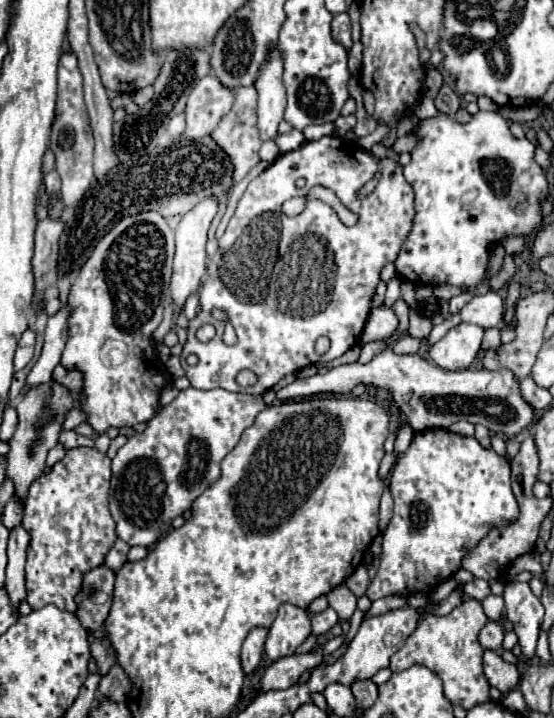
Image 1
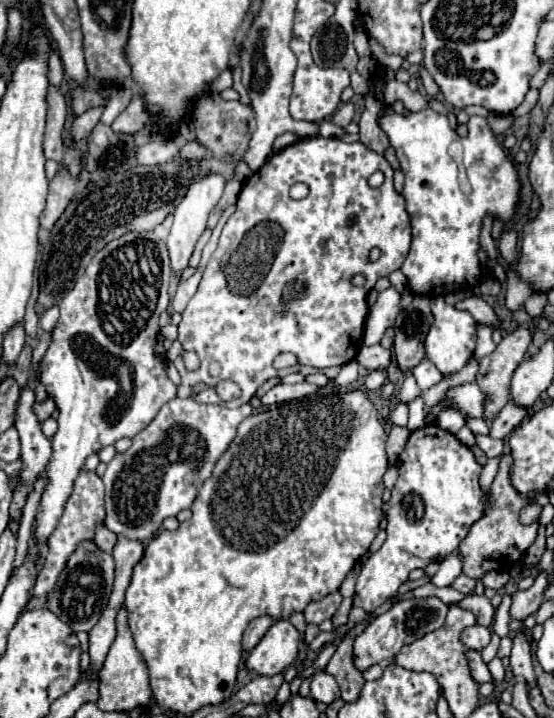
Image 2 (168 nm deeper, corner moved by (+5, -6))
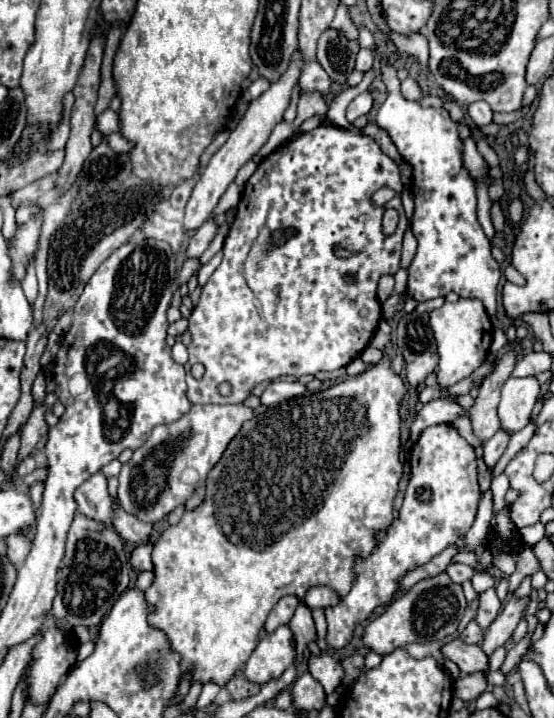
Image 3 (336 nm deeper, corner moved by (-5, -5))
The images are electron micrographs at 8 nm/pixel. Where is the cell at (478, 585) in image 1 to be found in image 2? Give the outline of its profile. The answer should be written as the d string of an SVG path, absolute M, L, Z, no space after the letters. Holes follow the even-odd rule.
M459 574L455 580L453 580L453 588L455 590L459 590L459 592L463 592L463 594L471 594L473 590L475 590L475 580L473 578L469 578L469 576L465 576L465 574Z

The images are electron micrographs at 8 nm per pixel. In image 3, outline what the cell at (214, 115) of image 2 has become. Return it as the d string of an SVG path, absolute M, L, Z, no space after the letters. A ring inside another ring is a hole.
M209 219L207 223L203 223L203 227L199 227L199 231L193 235L189 247L187 247L187 257L201 257L201 253L209 247L209 243L213 241L213 237L217 235L219 225L213 219Z

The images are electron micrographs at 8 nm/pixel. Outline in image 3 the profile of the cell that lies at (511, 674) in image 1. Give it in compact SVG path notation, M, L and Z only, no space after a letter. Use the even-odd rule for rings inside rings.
M455 639L441 647L443 655L459 665L459 669L467 675L471 673L487 673L489 671L489 657L479 645L467 645L461 639Z

